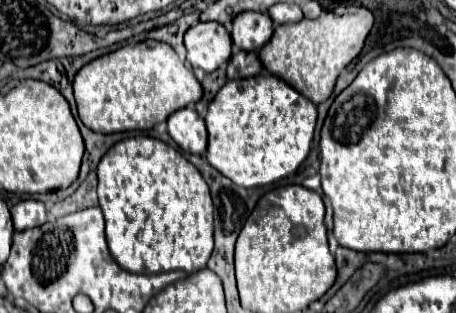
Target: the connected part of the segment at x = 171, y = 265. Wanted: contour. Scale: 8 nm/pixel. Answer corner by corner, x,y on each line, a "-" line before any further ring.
134,136
116,142
100,160
98,168
98,200
106,220
106,238
112,258
128,272
170,272
202,270
214,248
214,218
208,184
200,172
172,146
150,138

